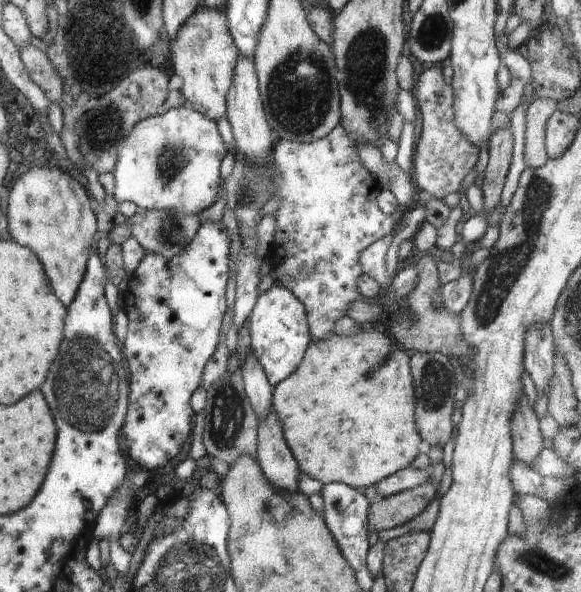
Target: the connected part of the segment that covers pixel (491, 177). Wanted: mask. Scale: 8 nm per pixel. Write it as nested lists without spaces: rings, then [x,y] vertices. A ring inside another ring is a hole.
[[[510,128],[500,129],[489,140],[489,160],[482,185],[487,221],[495,207],[500,205],[501,191],[512,159],[513,134]]]

